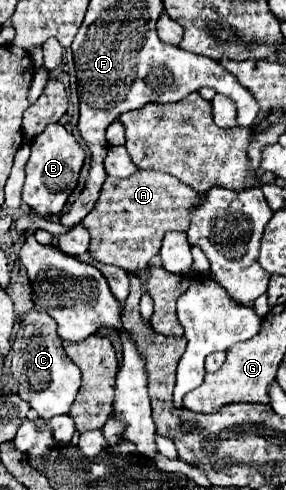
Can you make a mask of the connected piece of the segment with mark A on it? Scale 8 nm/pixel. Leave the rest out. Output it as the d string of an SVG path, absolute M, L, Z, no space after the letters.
M141 170L131 178L109 176L99 192L99 200L83 220L85 228L91 232L91 258L101 264L119 266L125 272L145 270L149 260L159 252L165 232L187 230L187 210L199 204L201 198L203 196L187 184L157 170Z

